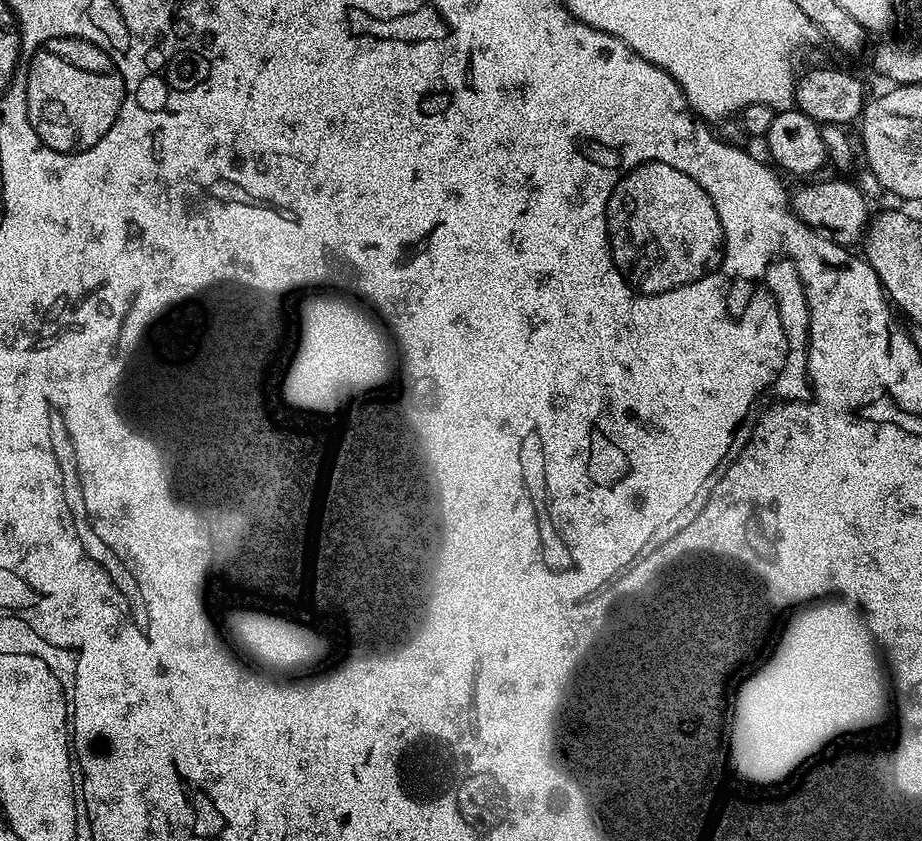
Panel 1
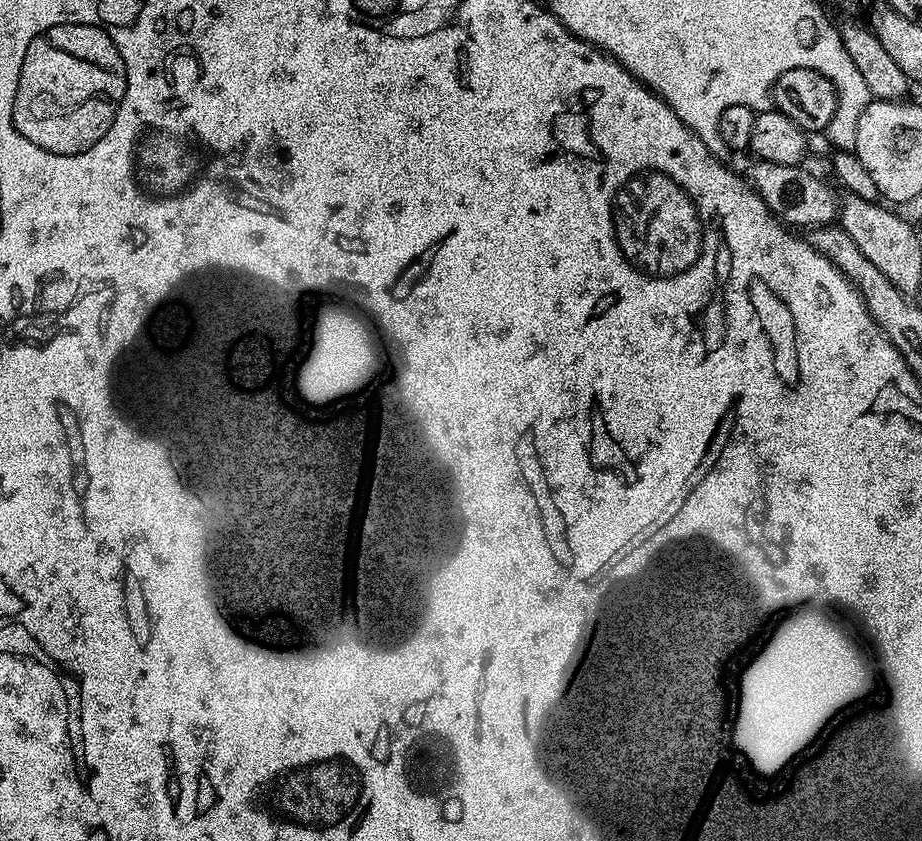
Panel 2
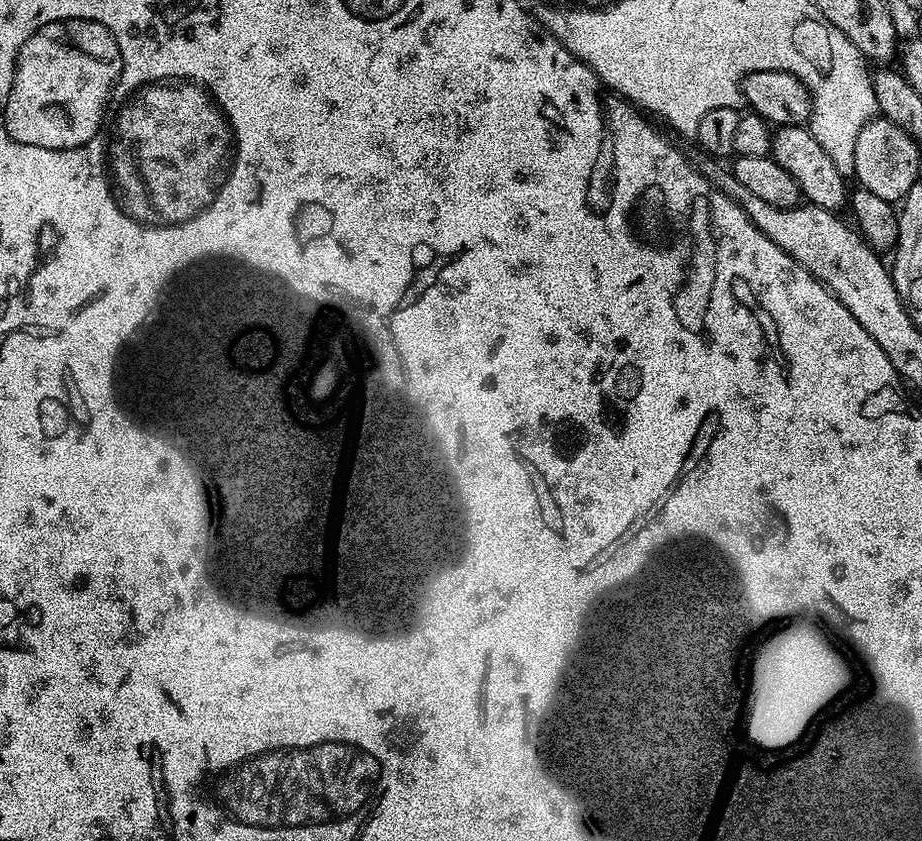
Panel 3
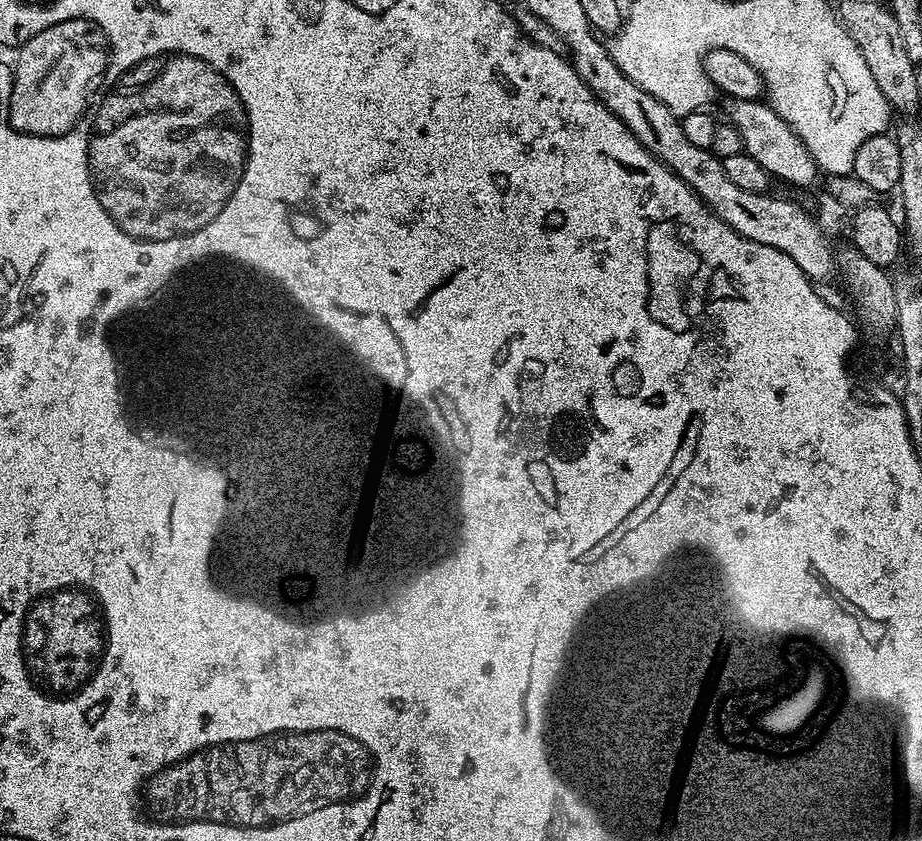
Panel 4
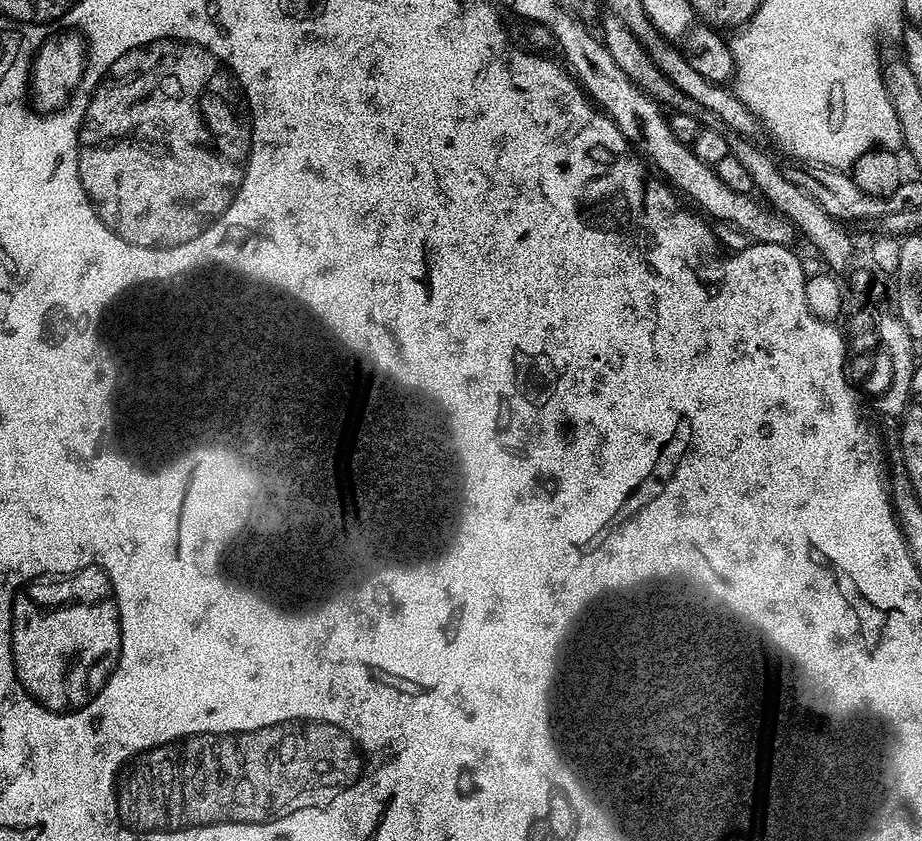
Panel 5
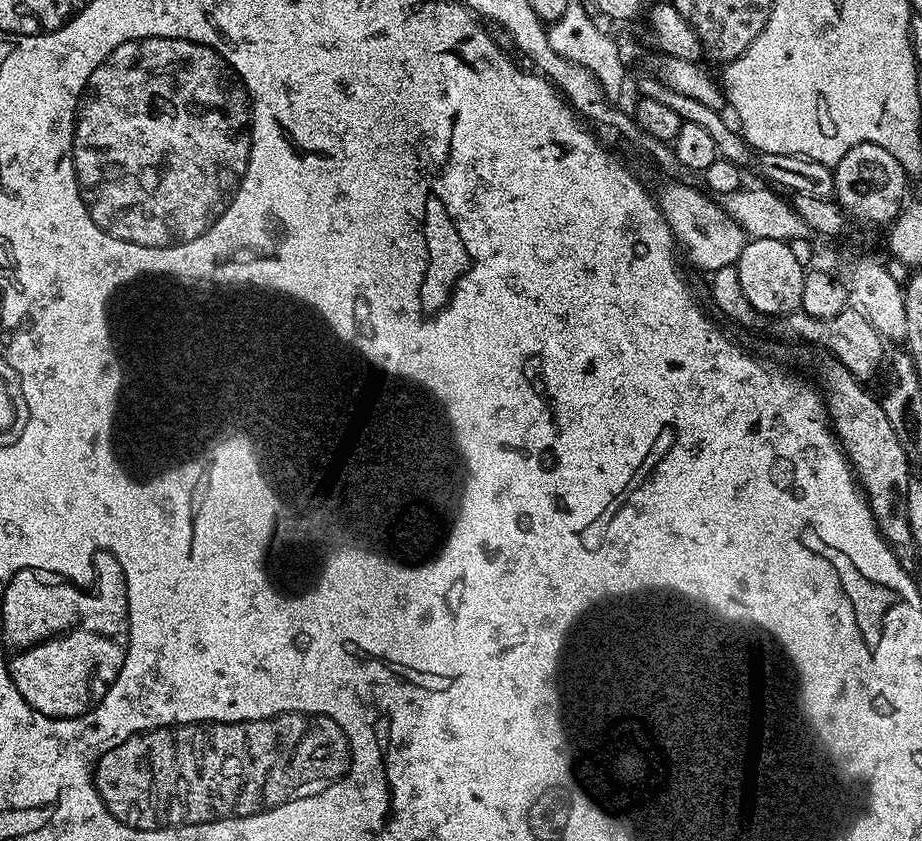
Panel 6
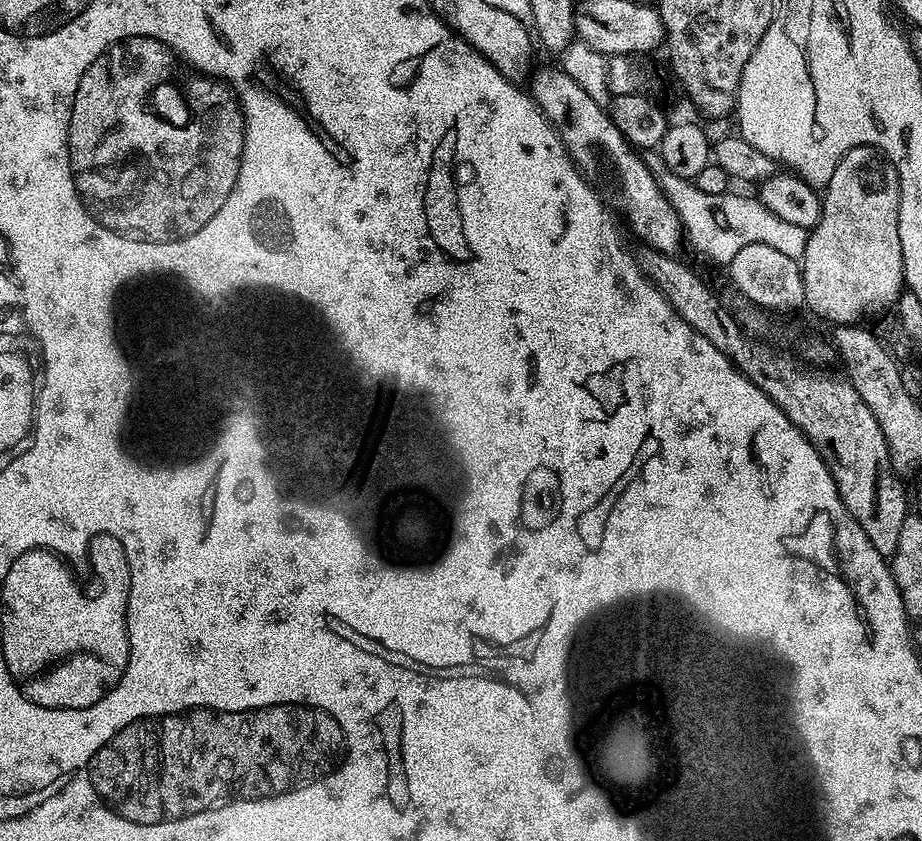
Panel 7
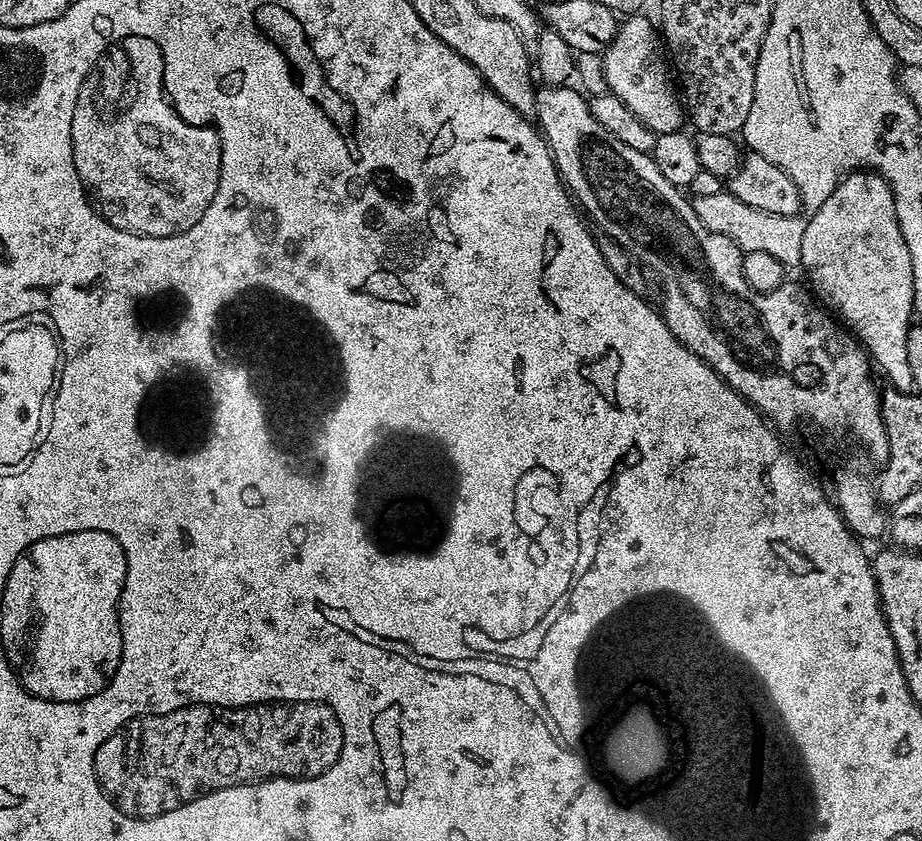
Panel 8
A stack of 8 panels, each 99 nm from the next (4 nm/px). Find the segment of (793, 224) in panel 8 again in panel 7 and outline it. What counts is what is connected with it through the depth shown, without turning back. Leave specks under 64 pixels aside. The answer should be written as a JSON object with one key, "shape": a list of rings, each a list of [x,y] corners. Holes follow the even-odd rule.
{"shape":[[[645,149],[641,156],[644,165],[658,177],[660,188],[666,194],[670,204],[674,206],[679,220],[683,222],[687,243],[689,246],[691,244],[698,253],[724,266],[732,262],[738,250],[750,245],[771,246],[774,250],[781,251],[786,258],[794,258],[797,262],[804,256],[809,231],[778,218],[772,211],[767,210],[759,199],[744,198],[734,194],[735,192],[703,193],[697,188],[695,181],[670,174],[666,170],[666,164],[662,161],[659,151]]]}

